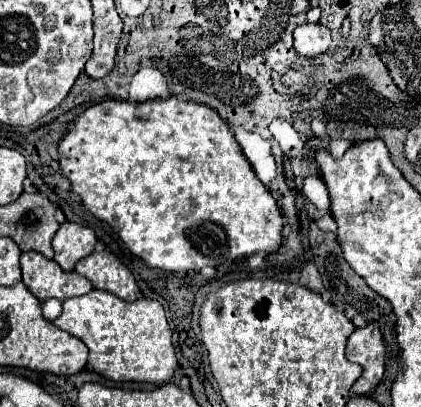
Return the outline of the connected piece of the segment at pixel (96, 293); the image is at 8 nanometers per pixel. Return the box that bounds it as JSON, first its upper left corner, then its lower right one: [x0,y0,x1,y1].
[53,289,177,383]

